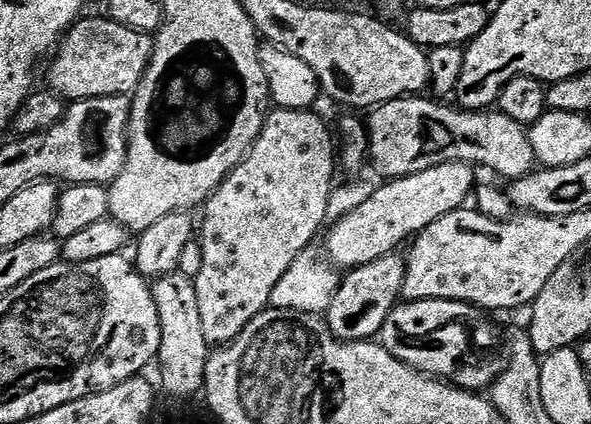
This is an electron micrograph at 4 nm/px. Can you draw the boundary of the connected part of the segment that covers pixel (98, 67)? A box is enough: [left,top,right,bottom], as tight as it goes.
[45,16,154,102]

